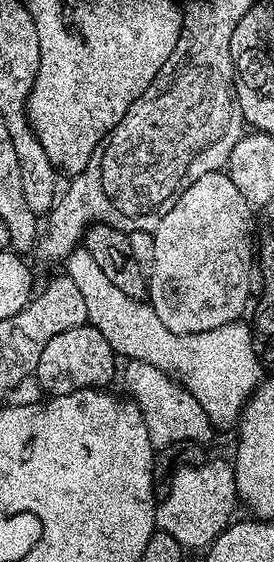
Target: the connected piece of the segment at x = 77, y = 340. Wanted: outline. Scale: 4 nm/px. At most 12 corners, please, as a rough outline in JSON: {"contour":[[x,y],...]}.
{"contour":[[91,324],[54,334],[35,377],[49,397],[97,390],[118,357]]}

